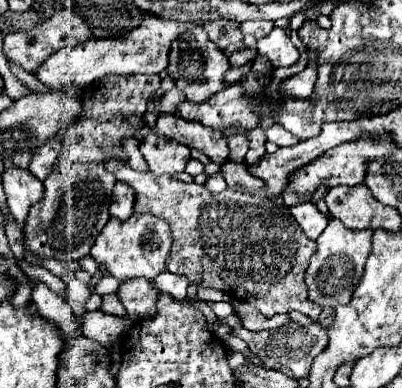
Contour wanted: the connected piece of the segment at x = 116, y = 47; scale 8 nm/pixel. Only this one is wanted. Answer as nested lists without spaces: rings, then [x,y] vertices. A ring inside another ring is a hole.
[[[147,16],[135,30],[119,38],[89,38],[87,42],[61,48],[53,52],[33,74],[35,78],[47,86],[49,90],[59,90],[65,86],[81,86],[87,88],[95,80],[107,74],[159,74],[167,68],[167,56],[171,42],[185,30],[189,30],[191,22],[177,22],[165,20],[157,16]]]

